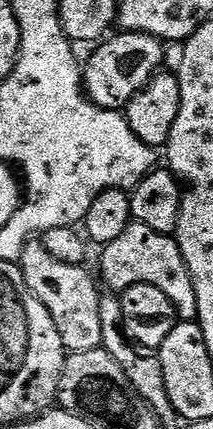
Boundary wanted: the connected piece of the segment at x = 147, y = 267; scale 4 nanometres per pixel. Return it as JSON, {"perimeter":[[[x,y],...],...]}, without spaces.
{"perimeter":[[[130,221],[127,228],[123,228],[116,240],[111,240],[100,251],[101,253],[101,274],[99,278],[102,283],[110,286],[110,291],[120,292],[131,288],[135,284],[151,284],[171,300],[175,308],[178,319],[182,322],[196,322],[197,320],[197,301],[195,300],[195,284],[191,280],[191,272],[187,272],[187,264],[183,260],[183,252],[179,248],[176,237],[160,234],[152,228],[147,228],[147,224],[139,224]]]}

